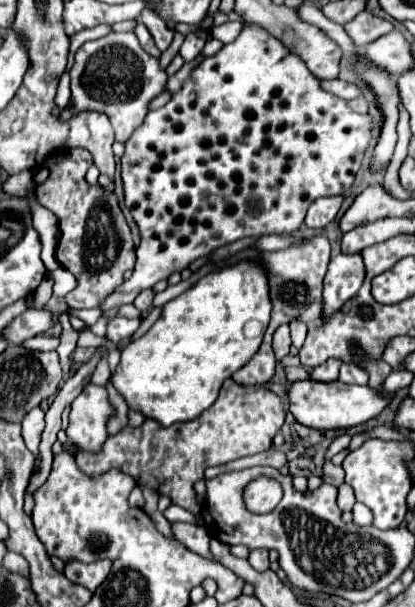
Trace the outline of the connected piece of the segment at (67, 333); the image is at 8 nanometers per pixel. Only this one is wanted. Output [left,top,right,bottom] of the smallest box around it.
[56,314,78,378]

